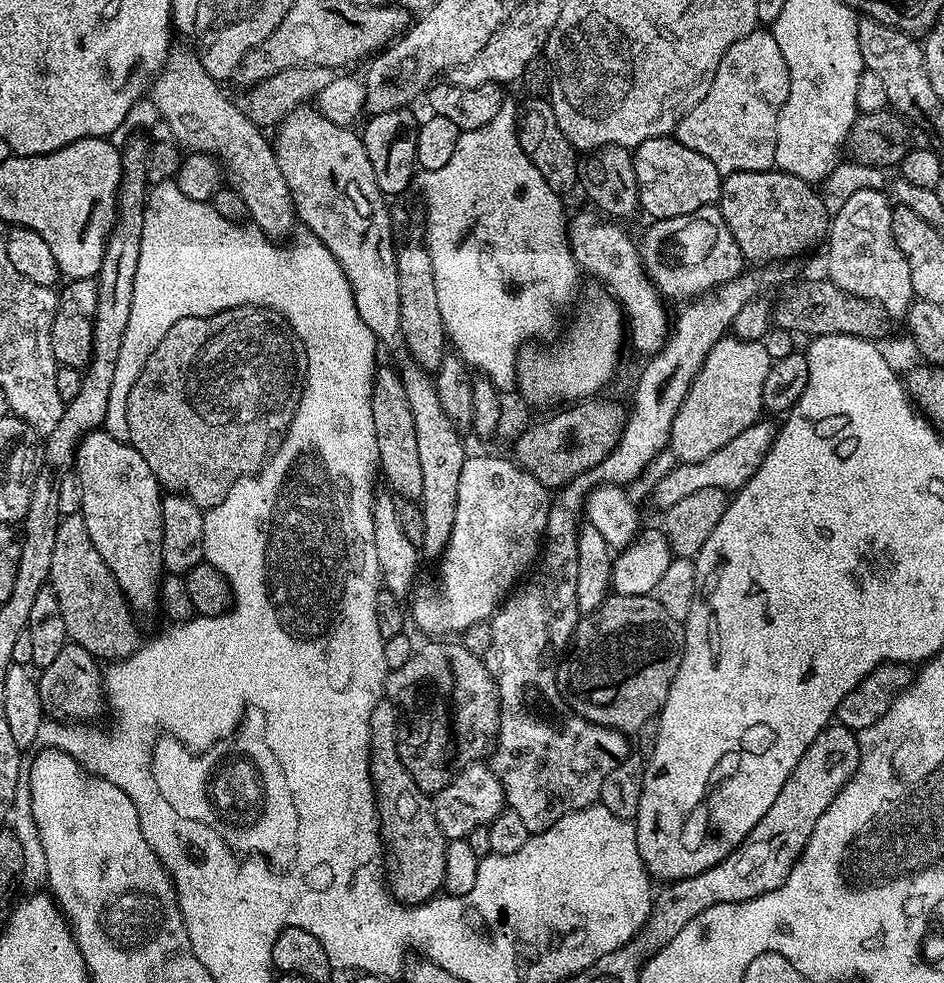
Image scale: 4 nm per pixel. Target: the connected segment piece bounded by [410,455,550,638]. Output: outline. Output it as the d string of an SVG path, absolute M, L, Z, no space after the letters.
M469 455L464 461L458 482L458 510L454 513L454 530L450 530L450 542L444 547L438 560L440 596L444 599L444 604L428 604L424 612L416 612L413 616L411 613L411 623L413 620L428 635L425 637L448 638L453 635L451 632L464 633L467 627L476 622L491 621L493 612L517 587L521 577L537 563L542 551L549 507L549 489L544 488L542 482L534 478L534 474L521 468L515 459Z

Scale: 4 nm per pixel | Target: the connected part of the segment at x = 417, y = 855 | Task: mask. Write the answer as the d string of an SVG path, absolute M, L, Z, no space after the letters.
M381 698L370 710L370 778L376 791L376 809L380 815L380 839L386 849L386 883L392 890L392 897L405 906L424 906L443 889L446 878L446 854L449 841L445 840L432 813L432 800L429 793L423 792L414 782L410 770L402 766L396 749L396 708L386 698Z

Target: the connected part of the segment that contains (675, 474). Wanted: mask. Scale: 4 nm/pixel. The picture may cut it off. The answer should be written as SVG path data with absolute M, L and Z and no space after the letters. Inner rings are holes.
M761 418L755 420L750 426L746 426L746 430L742 430L742 434L730 438L730 442L726 442L726 446L722 446L722 450L714 450L714 454L710 454L710 458L702 458L702 462L690 462L689 464L673 463L671 470L663 478L655 481L653 488L656 489L652 492L653 502L660 507L660 510L666 510L670 506L682 502L682 498L694 494L694 490L722 488L732 494L739 492L742 486L746 486L746 482L754 474L754 470L758 470L758 466L762 466L762 458L766 458L777 431L775 423L772 425L767 418Z

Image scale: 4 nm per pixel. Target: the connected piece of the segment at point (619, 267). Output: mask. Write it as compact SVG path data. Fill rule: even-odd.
M591 211L580 212L576 217L573 215L568 222L568 244L572 247L572 256L576 259L577 269L581 273L593 272L605 284L601 285L611 295L615 296L626 317L627 339L629 341L632 339L632 344L641 352L641 357L653 356L667 342L670 335L670 316L668 320L668 312L664 309L666 301L661 296L660 291L652 285L652 279L644 272L644 264L640 261L640 249L637 241L635 239L631 240L620 229L623 227L615 219L605 218L599 211Z

